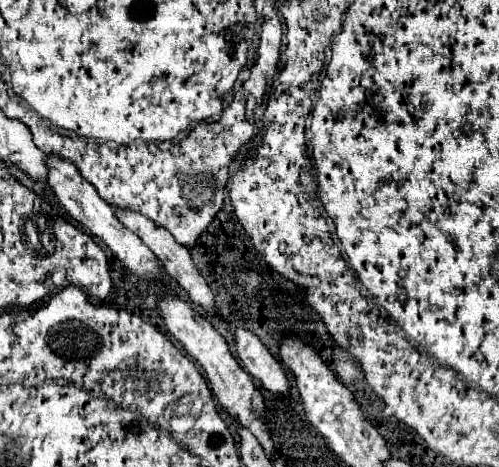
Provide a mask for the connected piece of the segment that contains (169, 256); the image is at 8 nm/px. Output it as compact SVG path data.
M114 209L114 213L116 213L118 221L120 221L126 229L130 229L132 233L136 233L136 235L144 241L144 245L148 245L148 247L152 249L152 253L160 259L160 263L164 265L164 269L168 271L168 275L170 275L172 279L176 279L178 285L190 295L190 301L198 303L202 309L206 309L206 311L210 311L210 313L216 311L216 309L214 309L214 293L210 291L210 287L208 287L208 283L204 281L204 277L194 269L192 259L190 259L190 253L188 253L188 249L186 249L184 245L178 245L178 243L174 241L174 237L170 237L170 233L166 233L166 229L158 229L158 225L154 225L148 217L142 217L142 213L130 213L128 209Z

